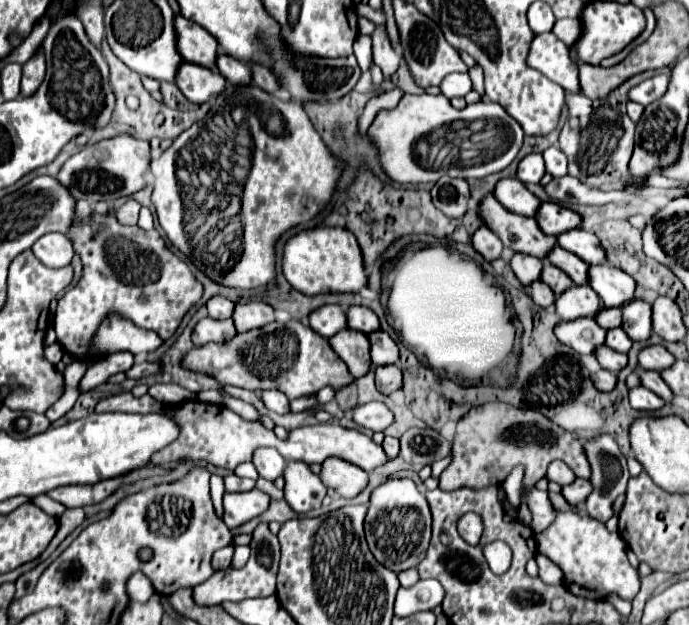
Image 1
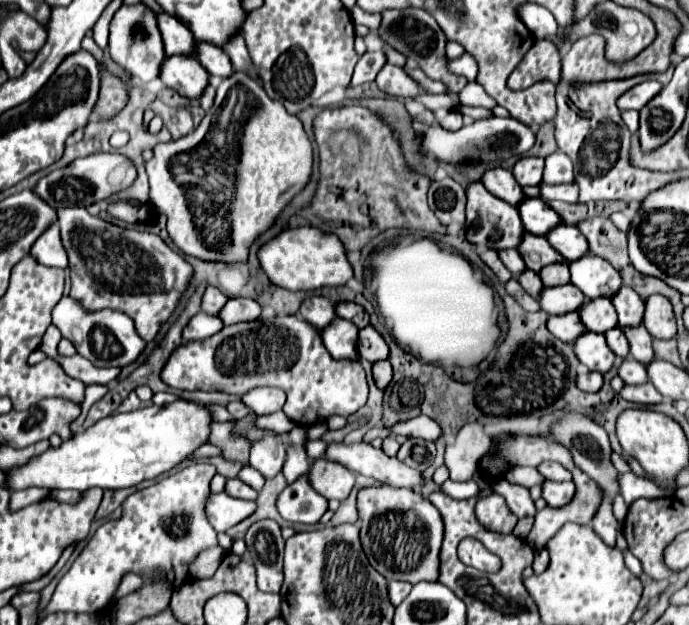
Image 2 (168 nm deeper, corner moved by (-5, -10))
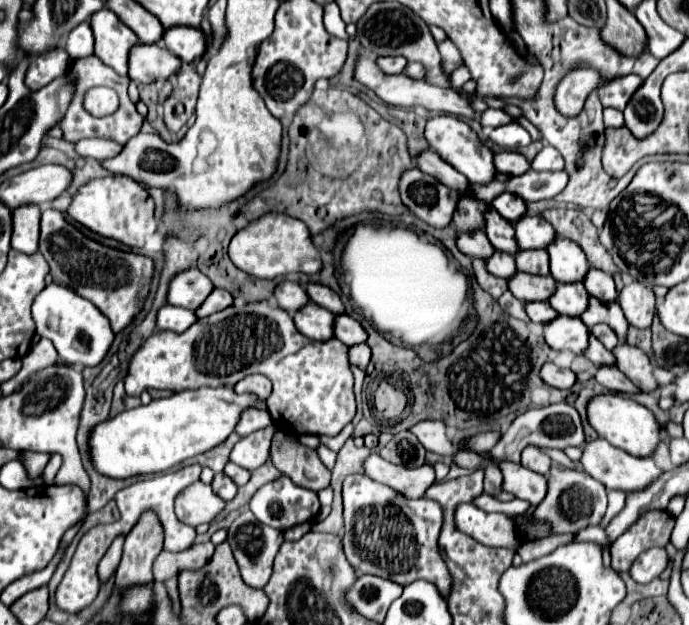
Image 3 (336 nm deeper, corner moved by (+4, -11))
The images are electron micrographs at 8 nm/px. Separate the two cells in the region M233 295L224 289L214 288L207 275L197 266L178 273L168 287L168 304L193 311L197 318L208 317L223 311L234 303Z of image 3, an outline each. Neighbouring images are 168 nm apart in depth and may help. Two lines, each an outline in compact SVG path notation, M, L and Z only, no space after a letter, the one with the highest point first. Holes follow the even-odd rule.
M197 266L178 273L168 287L168 304L197 311L213 291L213 283Z
M213 288L211 295L205 299L205 302L194 313L197 318L208 317L208 315L213 315L213 313L223 311L228 306L232 306L233 300L233 295L229 291Z

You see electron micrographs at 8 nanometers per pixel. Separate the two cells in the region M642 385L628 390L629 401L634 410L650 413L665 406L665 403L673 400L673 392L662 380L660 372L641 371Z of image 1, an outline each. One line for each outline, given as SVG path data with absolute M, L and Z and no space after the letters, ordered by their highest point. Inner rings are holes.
M641 371L640 377L642 386L657 394L665 403L673 400L673 392L667 387L667 383L662 380L660 372Z
M642 385L628 391L630 404L638 412L655 412L665 406L665 401L662 398L659 398L657 394Z

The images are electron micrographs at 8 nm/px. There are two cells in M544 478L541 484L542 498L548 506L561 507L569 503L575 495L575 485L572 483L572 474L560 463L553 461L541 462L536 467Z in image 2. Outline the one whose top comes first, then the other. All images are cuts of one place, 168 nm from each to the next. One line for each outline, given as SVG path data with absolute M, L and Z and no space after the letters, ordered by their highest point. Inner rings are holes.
M553 461L541 462L536 467L544 479L551 479L556 482L572 481L572 474L569 473L560 463Z
M544 479L541 484L542 498L548 506L561 507L569 503L575 495L575 485L572 481L556 482L551 479Z

